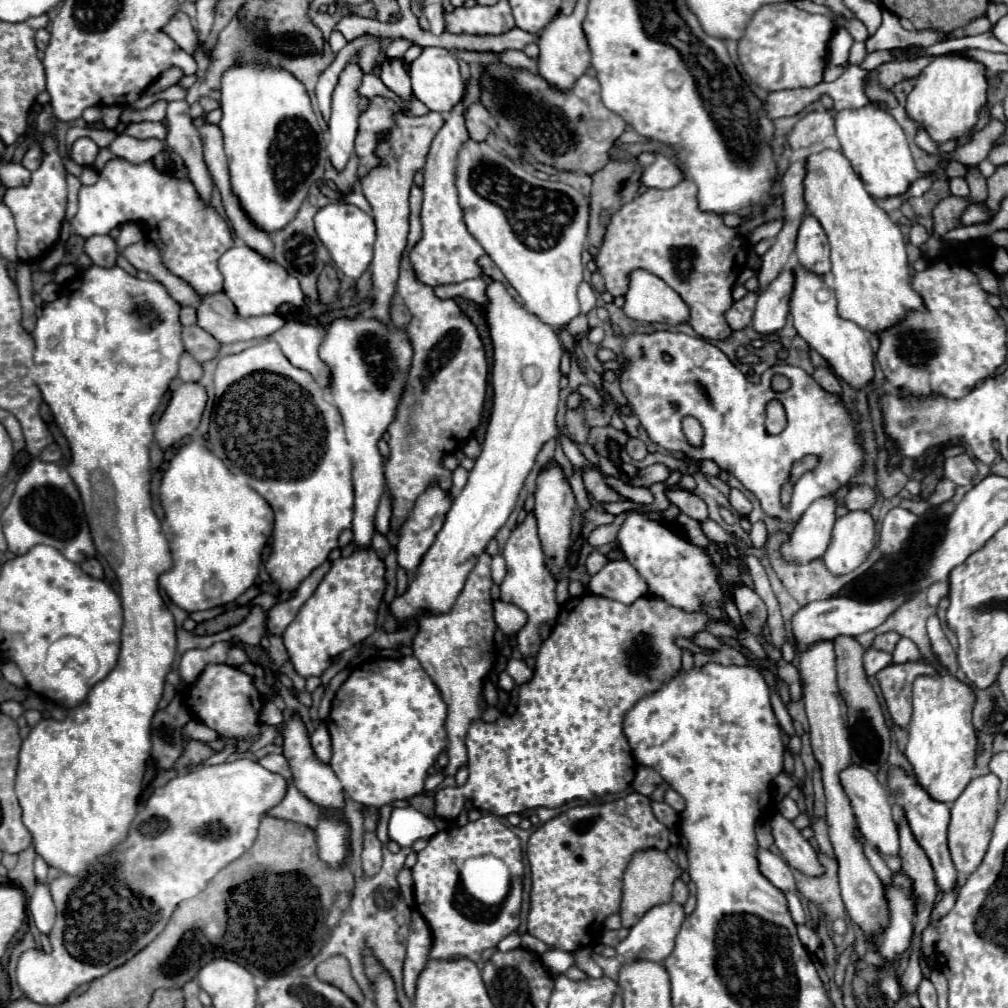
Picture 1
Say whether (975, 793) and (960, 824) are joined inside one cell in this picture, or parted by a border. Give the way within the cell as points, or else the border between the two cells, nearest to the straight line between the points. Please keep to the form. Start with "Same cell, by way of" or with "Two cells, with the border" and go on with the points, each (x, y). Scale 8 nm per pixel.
Same cell, by way of (963, 822)

